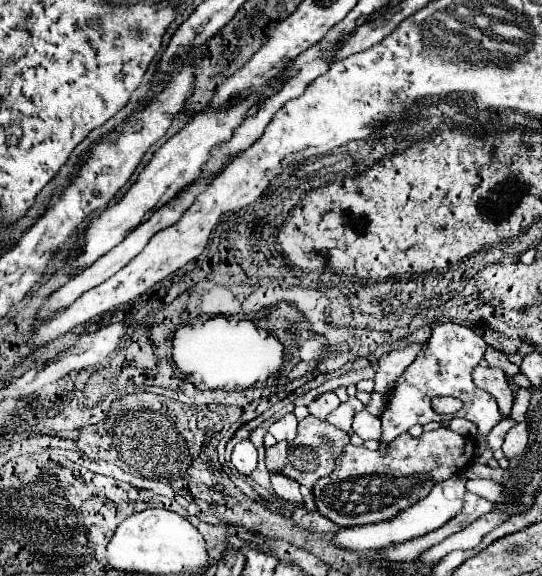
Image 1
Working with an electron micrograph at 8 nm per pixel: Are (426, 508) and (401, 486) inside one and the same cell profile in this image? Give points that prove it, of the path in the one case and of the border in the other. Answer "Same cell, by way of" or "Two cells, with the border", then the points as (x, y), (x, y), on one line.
Two cells, with the border (381, 521), (388, 521), (390, 518), (401, 513), (402, 510), (414, 505), (414, 502), (427, 497), (435, 485), (441, 484), (451, 477)

